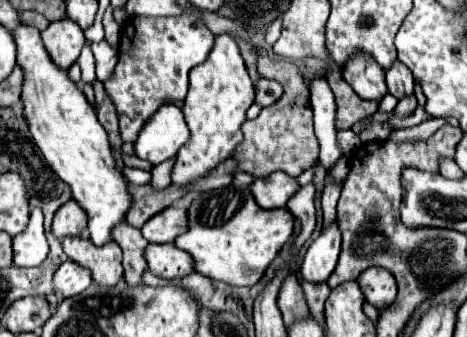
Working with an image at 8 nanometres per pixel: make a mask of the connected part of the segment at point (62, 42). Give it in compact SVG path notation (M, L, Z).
M69 18L51 22L47 30L41 32L41 38L47 54L61 70L67 70L79 58L85 44L83 30Z

